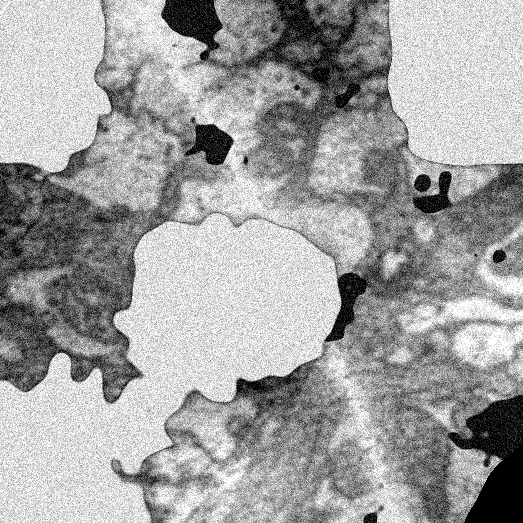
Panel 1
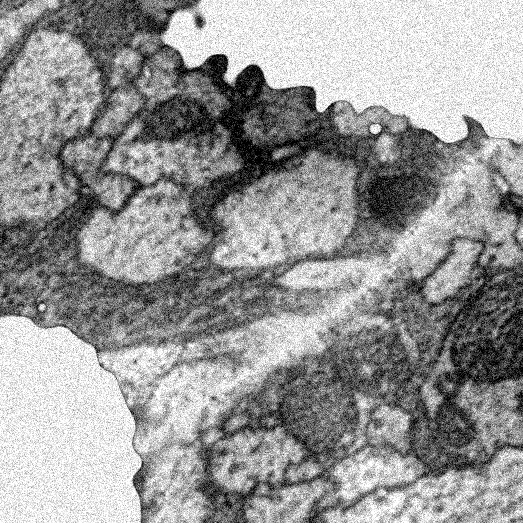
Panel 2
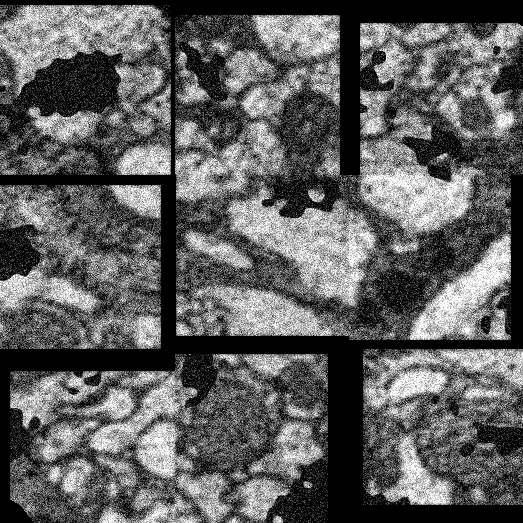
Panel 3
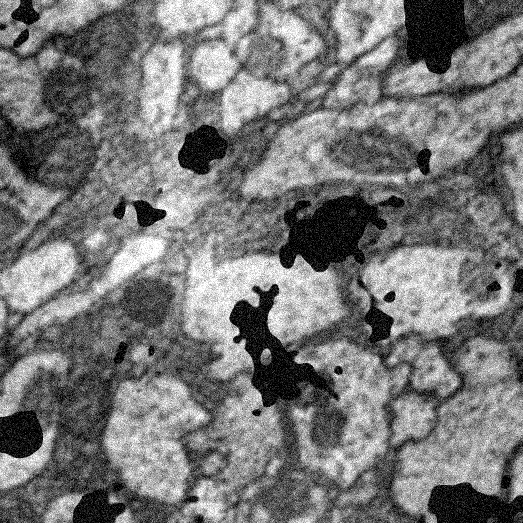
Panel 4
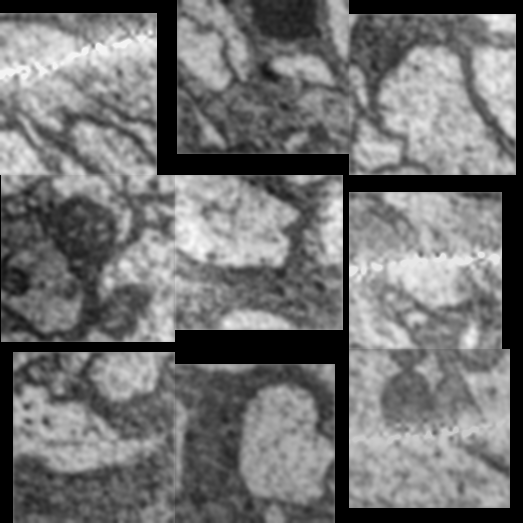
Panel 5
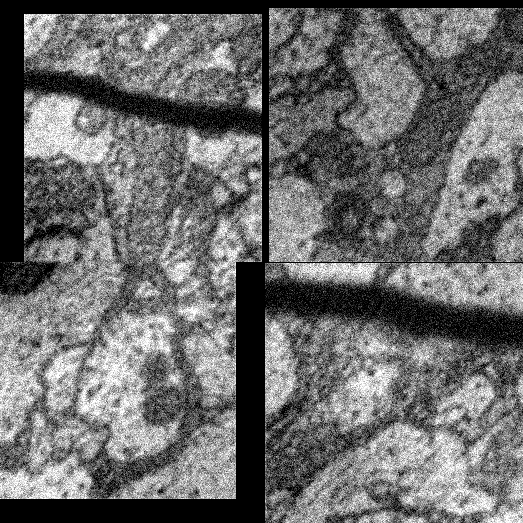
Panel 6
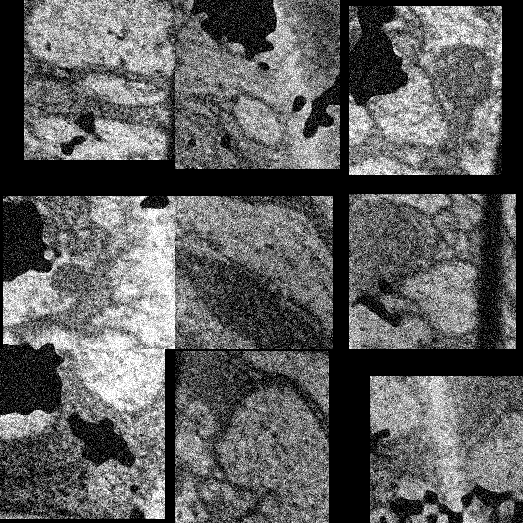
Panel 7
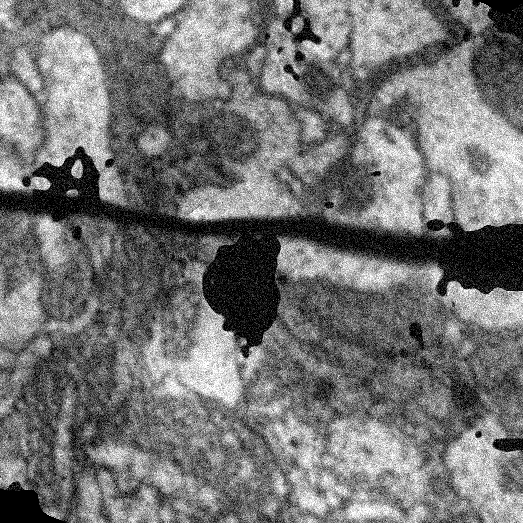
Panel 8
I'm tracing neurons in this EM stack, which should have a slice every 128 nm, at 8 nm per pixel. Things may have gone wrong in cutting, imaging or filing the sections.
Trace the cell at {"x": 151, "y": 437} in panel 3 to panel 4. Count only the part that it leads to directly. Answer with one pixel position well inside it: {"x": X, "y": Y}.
{"x": 218, "y": 67}

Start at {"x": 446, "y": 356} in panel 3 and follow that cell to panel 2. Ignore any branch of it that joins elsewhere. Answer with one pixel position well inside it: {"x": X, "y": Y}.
{"x": 489, "y": 218}

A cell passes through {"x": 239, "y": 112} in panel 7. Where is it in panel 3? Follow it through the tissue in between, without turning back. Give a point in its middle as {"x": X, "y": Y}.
{"x": 420, "y": 380}

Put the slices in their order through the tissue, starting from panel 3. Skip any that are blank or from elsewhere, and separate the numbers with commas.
3, 7, 2, 5, 4, 1, 6, 8

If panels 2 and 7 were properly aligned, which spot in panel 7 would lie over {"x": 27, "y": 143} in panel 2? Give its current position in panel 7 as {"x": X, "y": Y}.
{"x": 286, "y": 489}

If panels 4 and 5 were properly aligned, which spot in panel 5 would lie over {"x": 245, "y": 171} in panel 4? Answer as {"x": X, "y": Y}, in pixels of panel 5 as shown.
{"x": 404, "y": 217}

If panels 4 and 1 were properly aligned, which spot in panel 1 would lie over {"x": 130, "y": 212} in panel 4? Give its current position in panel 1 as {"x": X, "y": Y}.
{"x": 363, "y": 364}

